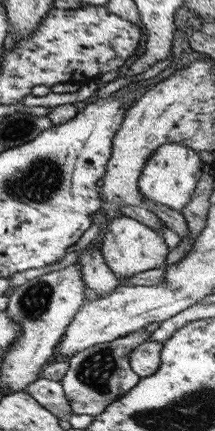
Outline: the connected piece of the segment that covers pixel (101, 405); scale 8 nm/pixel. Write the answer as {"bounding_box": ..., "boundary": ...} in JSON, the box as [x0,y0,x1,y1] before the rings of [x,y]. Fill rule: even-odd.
{"bounding_box":[60,329,150,415],"boundary":[[[137,329],[128,335],[106,343],[97,343],[71,355],[65,375],[60,380],[63,395],[75,415],[99,415],[112,401],[127,393],[138,381],[138,376],[129,366],[129,353],[150,339],[147,329]]]}

